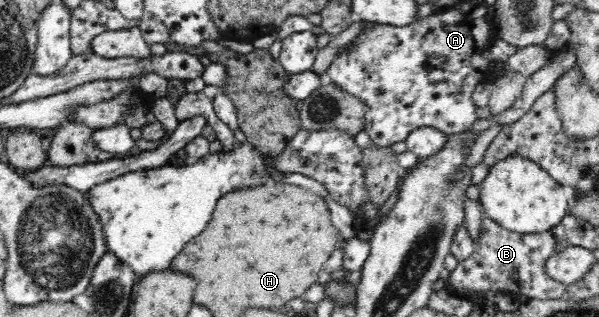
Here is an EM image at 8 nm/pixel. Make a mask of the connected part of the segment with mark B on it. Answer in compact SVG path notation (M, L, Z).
M482 214L482 225L485 231L476 244L476 250L465 261L458 261L457 267L450 273L450 283L455 290L468 292L468 297L477 301L474 294L479 291L505 293L514 299L561 299L566 294L566 286L553 281L545 275L543 262L555 254L557 242L566 240L565 228L561 223L540 233L521 234L504 229L503 226Z

